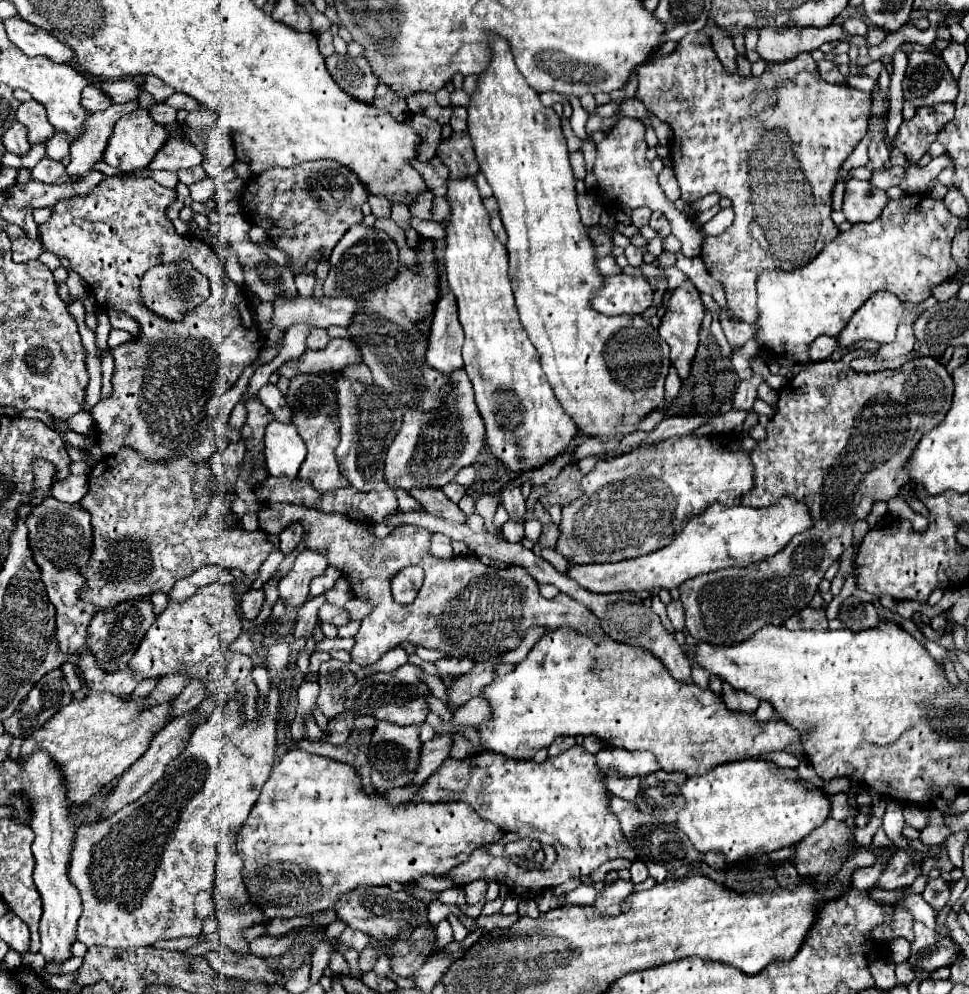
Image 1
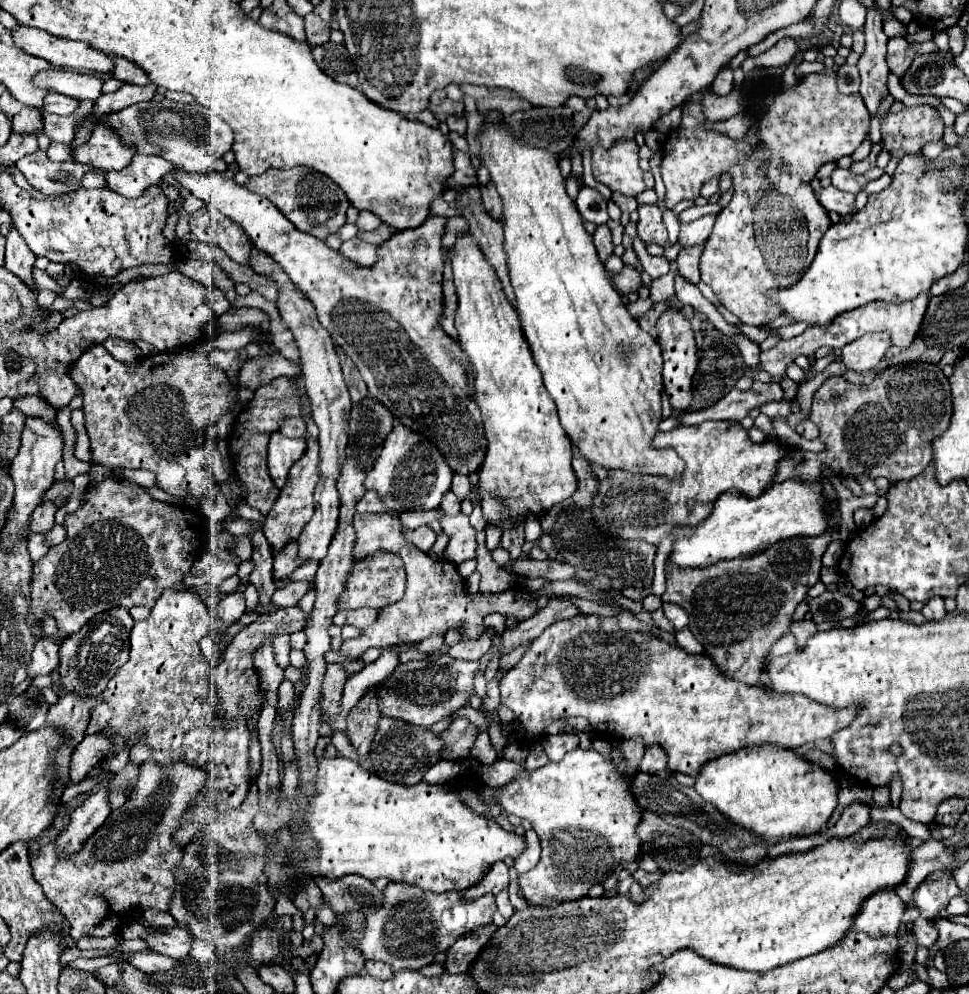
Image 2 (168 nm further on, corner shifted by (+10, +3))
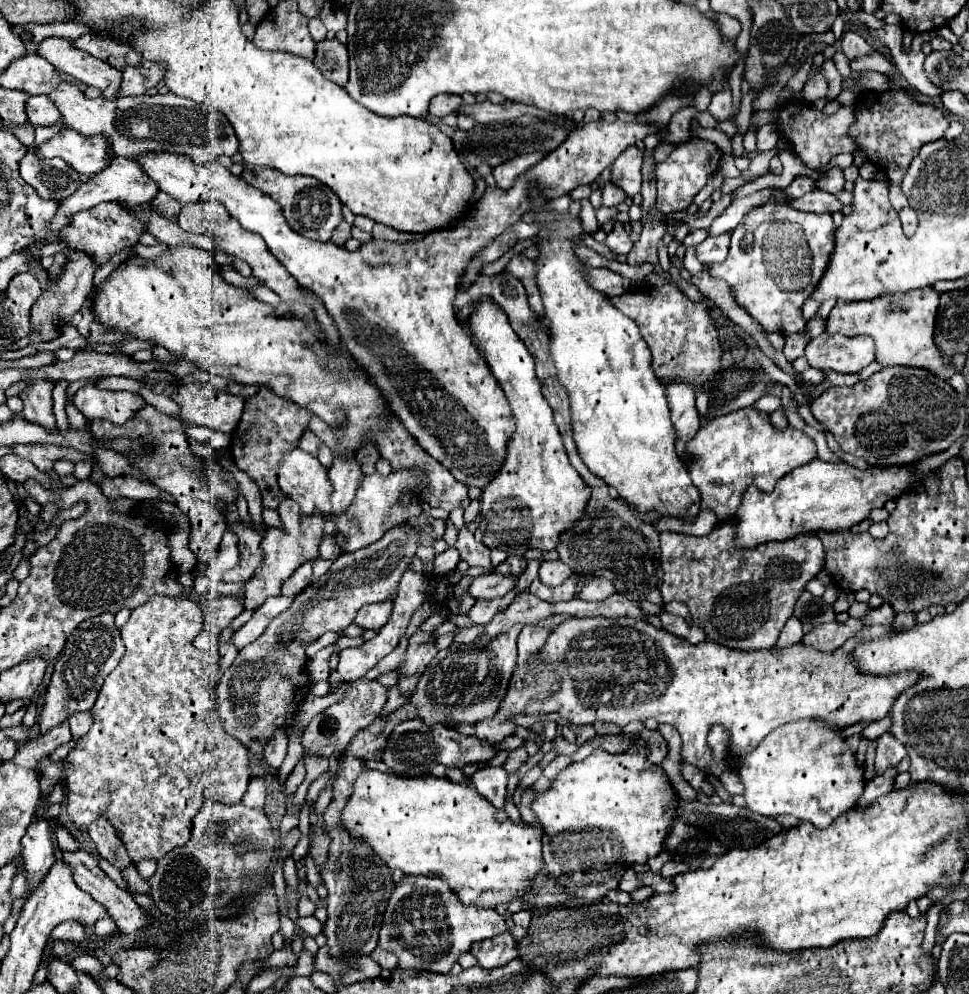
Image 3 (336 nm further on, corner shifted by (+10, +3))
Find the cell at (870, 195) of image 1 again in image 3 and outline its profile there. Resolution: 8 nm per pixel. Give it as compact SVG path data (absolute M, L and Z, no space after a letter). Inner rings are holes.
M811 190L805 196L791 200L789 204L801 212L815 212L815 214L823 214L823 212L833 214L833 212L843 208L843 204L833 194L823 192L823 190Z

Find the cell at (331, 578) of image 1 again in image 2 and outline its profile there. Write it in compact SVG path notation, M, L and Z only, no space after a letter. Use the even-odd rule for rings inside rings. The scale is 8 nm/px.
M307 580L289 584L289 586L285 586L283 590L277 590L277 592L273 594L271 602L277 604L277 606L283 606L283 608L287 608L287 606L297 606L297 602L309 592L309 588L311 588L311 582L307 582Z

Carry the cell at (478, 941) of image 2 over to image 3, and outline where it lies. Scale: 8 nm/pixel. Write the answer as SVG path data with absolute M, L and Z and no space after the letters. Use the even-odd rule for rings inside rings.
M503 932L499 934L499 938L489 938L489 940L481 940L479 946L475 944L471 954L479 960L481 968L499 968L507 962L511 962L513 958L517 958L517 942L511 936L511 932Z

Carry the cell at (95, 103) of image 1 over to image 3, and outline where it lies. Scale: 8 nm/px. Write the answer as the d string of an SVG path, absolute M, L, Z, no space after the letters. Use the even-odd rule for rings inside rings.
M29 96L25 102L25 112L33 126L53 126L61 116L45 96Z

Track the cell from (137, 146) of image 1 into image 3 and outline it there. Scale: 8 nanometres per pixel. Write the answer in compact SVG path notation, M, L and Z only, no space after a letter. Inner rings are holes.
M63 128L57 136L37 148L39 158L63 158L79 174L93 176L97 170L109 166L107 144L101 136L83 136L75 130Z

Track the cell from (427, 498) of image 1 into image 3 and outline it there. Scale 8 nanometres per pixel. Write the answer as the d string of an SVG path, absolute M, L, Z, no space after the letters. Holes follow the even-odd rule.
M461 528L459 532L459 538L457 538L457 550L461 554L463 560L469 562L469 566L481 566L481 568L491 568L491 550L483 544L483 542L477 542L473 538L473 534L469 532L469 528Z

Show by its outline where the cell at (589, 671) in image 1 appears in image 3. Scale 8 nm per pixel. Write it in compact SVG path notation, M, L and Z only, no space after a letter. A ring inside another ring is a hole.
M571 618L549 636L541 648L541 658L551 664L555 676L559 676L561 690L543 702L533 702L525 708L527 714L533 712L557 712L561 718L571 724L593 724L595 720L613 722L625 728L629 722L645 722L653 718L661 724L671 724L679 730L683 740L681 756L685 762L707 772L711 766L711 754L707 746L707 734L711 726L721 724L729 730L729 748L733 756L745 756L753 752L759 742L773 732L775 728L809 718L825 718L827 722L837 724L839 728L851 726L855 722L873 722L889 714L897 696L901 696L909 686L919 682L921 674L917 672L899 672L889 676L863 674L857 668L855 658L851 656L855 646L893 634L891 626L865 626L861 628L845 646L839 646L835 652L819 652L803 642L789 648L773 650L731 650L727 646L715 644L711 640L691 644L685 638L679 638L671 632L657 630L647 622L633 622L631 618Z

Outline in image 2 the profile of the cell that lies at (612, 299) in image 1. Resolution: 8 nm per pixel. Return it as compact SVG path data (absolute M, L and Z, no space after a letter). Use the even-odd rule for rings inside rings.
M625 266L621 272L617 272L613 276L611 282L615 284L615 288L617 288L619 294L629 296L629 294L633 294L633 292L637 292L641 288L641 274L635 268Z

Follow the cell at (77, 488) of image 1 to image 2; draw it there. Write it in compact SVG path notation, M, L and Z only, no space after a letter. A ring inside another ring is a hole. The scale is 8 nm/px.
M53 500L43 502L41 508L37 508L33 512L31 532L45 532L45 530L49 530L49 526L55 524L55 512L57 512L57 506L55 506Z

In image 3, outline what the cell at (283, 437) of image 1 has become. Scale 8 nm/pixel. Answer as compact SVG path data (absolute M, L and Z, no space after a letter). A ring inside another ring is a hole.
M299 448L285 454L279 468L279 486L305 514L331 512L329 494L333 492L333 486L329 484L327 470L315 456Z

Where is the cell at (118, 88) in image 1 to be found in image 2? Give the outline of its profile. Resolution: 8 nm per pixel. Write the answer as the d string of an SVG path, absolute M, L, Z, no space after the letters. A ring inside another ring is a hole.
M51 68L45 74L35 78L37 86L47 86L53 92L61 92L65 96L77 100L91 100L95 102L103 94L103 80L93 74L81 74L61 68Z

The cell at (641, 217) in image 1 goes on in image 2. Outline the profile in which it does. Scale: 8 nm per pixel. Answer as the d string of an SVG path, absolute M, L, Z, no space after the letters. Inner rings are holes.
M613 194L613 202L621 208L621 212L625 214L631 214L637 210L637 200L635 198L629 198L629 196L623 196L623 194Z

